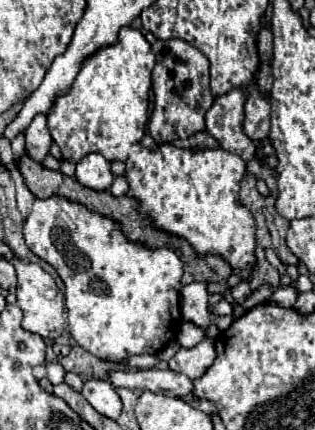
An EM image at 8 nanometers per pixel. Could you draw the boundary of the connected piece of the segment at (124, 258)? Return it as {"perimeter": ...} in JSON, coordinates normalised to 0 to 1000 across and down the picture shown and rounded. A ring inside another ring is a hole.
{"perimeter":[[[190,453],[108,467],[108,486],[76,519],[76,556],[95,584],[159,612],[190,640],[203,658],[216,770],[260,812],[317,835],[387,844],[419,826],[508,821],[527,802],[559,793],[578,756],[571,649],[584,635],[578,607],[559,584],[533,574],[470,574],[457,565],[413,560],[375,514]]]}

